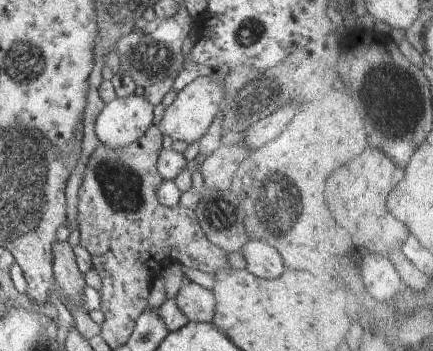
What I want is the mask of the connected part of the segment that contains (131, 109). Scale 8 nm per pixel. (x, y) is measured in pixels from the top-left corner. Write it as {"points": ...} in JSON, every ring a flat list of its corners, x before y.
{"points":[[145,95,117,97,105,104,95,122,95,132,103,146,121,150,139,142,153,124,153,104]]}

